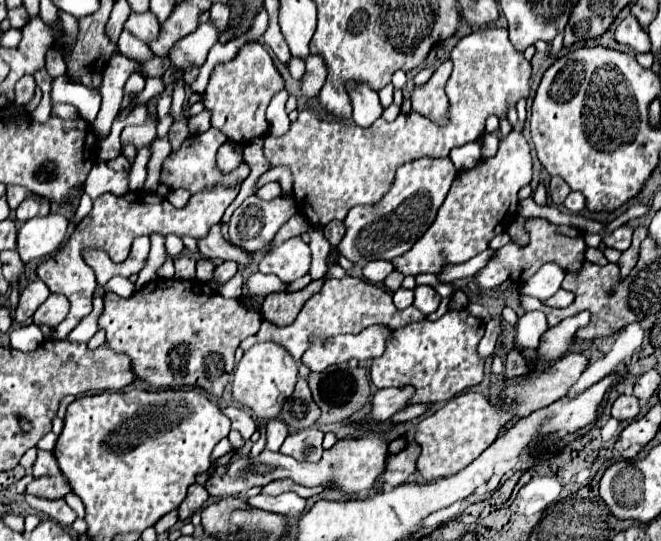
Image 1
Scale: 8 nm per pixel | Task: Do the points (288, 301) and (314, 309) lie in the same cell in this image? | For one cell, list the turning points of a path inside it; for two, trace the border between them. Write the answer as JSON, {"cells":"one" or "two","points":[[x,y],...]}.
{"cells":"two","points":[[262,319],[268,320],[271,324],[276,324],[280,327],[295,321],[307,300],[321,291],[326,279]]}

